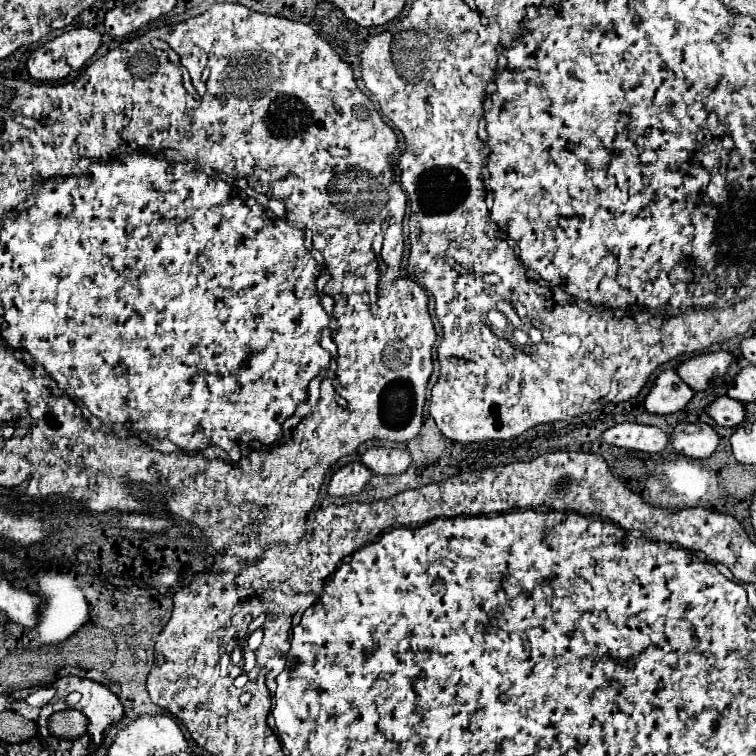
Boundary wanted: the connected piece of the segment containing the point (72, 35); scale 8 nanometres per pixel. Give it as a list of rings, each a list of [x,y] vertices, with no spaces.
[[[76,28],[64,32],[30,54],[26,62],[28,74],[38,82],[62,80],[70,72],[80,70],[98,48],[100,34],[96,30]]]

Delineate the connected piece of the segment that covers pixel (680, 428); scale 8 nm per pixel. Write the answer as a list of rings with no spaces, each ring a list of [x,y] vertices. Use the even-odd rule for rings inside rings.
[[[678,424],[670,434],[670,446],[676,454],[702,460],[708,458],[716,446],[720,436],[708,424]]]

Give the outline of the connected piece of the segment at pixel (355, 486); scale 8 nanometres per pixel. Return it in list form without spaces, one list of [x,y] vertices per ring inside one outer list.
[[[350,462],[332,474],[330,484],[328,484],[328,494],[330,496],[360,494],[364,484],[370,480],[370,476],[372,472],[364,468],[362,462]]]

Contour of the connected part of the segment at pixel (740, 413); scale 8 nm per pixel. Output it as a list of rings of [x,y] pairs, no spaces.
[[[720,396],[706,406],[706,414],[720,426],[738,426],[744,420],[744,406],[728,396]]]

